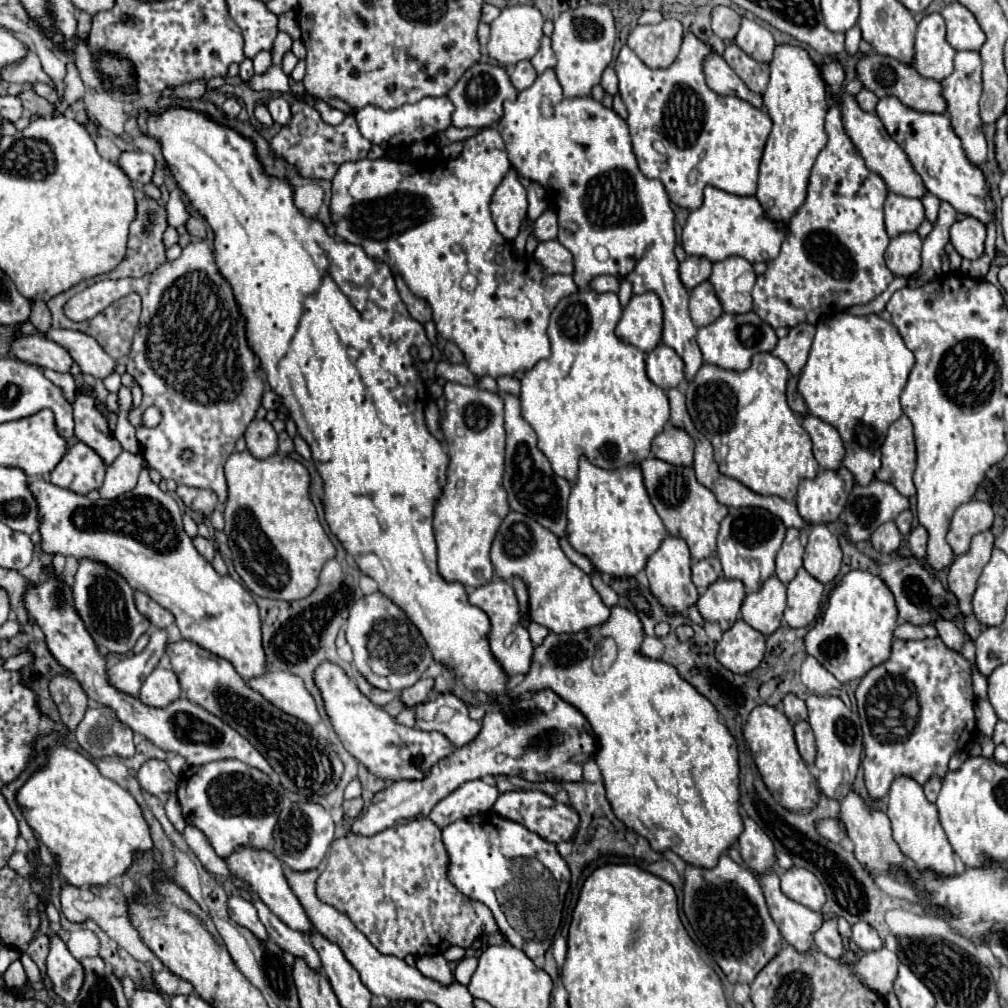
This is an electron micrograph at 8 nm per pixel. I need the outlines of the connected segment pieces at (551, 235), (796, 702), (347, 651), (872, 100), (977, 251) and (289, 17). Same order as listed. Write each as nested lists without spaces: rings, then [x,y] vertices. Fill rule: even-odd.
[[[545,210],[535,222],[531,232],[539,242],[543,240],[555,240],[557,238],[557,214],[553,210]]]
[[[787,694],[783,704],[785,704],[785,716],[791,720],[791,724],[795,724],[799,720],[807,720],[807,708],[805,708],[803,698],[799,698],[795,694]]]
[[[341,630],[338,634],[336,644],[339,648],[340,652],[340,658],[344,662],[350,662],[353,659],[352,651],[350,646],[347,643],[346,637],[345,637],[345,631]]]
[[[861,90],[857,96],[855,96],[855,100],[857,100],[857,104],[865,110],[865,112],[875,112],[875,106],[877,106],[877,96],[871,92],[871,90]]]
[[[967,216],[951,226],[951,244],[963,258],[981,258],[985,250],[985,224]]]
[[[287,10],[279,16],[279,30],[287,32],[293,40],[299,40],[301,38],[301,32],[299,32],[299,26],[297,26],[297,20],[295,20],[295,12],[293,10]]]

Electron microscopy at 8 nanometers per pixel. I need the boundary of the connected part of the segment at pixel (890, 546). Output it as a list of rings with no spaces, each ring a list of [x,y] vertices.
[[[885,522],[885,524],[881,524],[881,526],[873,532],[873,536],[871,536],[871,544],[873,544],[873,548],[875,548],[877,552],[881,552],[881,554],[891,554],[891,552],[895,552],[895,550],[899,548],[899,544],[901,544],[901,532],[897,530],[895,522]]]

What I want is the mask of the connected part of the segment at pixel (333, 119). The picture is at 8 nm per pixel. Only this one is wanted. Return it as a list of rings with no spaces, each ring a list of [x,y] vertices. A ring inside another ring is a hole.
[[[305,96],[305,102],[309,102],[313,108],[317,108],[317,110],[321,112],[321,116],[323,116],[323,120],[325,120],[327,124],[339,124],[339,122],[343,122],[343,120],[347,118],[347,114],[345,114],[345,112],[331,108],[327,102],[313,100],[311,96]]]

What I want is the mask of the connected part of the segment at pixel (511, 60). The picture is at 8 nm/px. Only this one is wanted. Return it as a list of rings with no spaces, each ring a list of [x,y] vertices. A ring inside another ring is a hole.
[[[515,4],[503,8],[501,14],[489,26],[491,26],[491,38],[487,44],[487,52],[503,66],[513,66],[519,60],[529,60],[537,52],[543,38],[543,30],[541,30],[543,16],[535,6],[527,6],[527,4]]]

